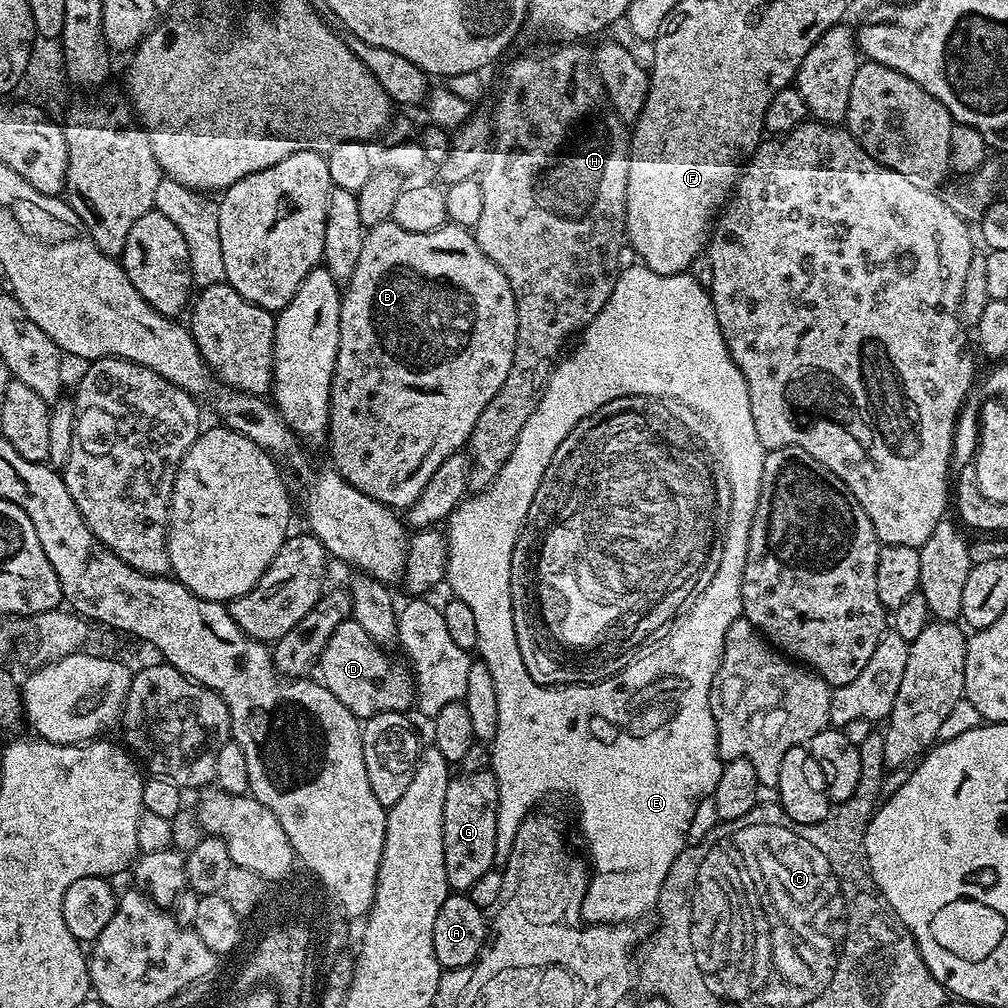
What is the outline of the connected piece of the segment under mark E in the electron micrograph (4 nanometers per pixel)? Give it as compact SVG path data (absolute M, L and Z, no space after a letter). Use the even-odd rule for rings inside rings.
M633 262L633 264L632 264L632 265L630 265L630 266L629 266L629 268L628 268L628 265L627 265L627 266L624 266L624 267L621 267L621 269L620 269L620 271L619 271L619 273L618 273L618 275L617 275L617 278L616 278L616 285L615 285L615 286L614 286L614 290L613 290L613 291L612 291L612 293L611 293L611 294L610 294L610 298L609 298L609 299L608 299L608 301L607 301L607 302L606 302L606 306L602 306L602 310L601 310L601 311L600 311L600 312L599 312L599 314L597 314L597 315L596 315L596 316L595 316L595 317L594 317L594 319L592 319L592 321L590 321L590 322L589 322L589 324L588 324L588 326L587 326L587 328L585 328L585 329L584 329L584 331L583 331L583 333L582 333L582 335L581 335L581 336L580 336L580 337L579 337L579 340L580 340L580 345L578 345L578 346L577 346L577 348L576 348L576 349L574 349L574 350L573 350L573 352L572 352L572 356L568 356L568 355L565 355L565 356L564 356L564 357L563 357L563 359L561 359L561 360L560 360L560 361L559 361L559 363L557 363L557 364L556 364L556 365L555 365L555 367L553 367L553 369L552 369L552 375L551 375L551 376L549 376L549 378L548 378L548 384L547 384L547 386L545 386L545 387L544 387L544 391L543 391L543 392L541 392L541 394L540 394L540 401L539 401L539 402L538 402L538 406L537 406L537 407L536 407L536 409L535 409L535 410L534 410L534 414L530 414L530 418L526 418L526 426L522 426L522 434L518 434L518 442L514 442L514 450L513 450L513 451L512 451L512 453L511 453L511 454L510 454L510 458L506 458L506 466L502 466L502 470L498 470L498 478L497 478L497 479L496 479L496 480L495 480L495 482L493 482L493 484L491 484L491 485L490 485L490 486L489 486L489 488L487 488L487 490L486 490L486 491L485 491L485 492L477 492L477 493L475 493L475 494L472 494L472 495L469 495L469 496L468 496L468 497L467 497L467 498L465 498L465 499L463 499L463 500L461 500L461 502L460 502L460 505L459 505L459 506L458 506L458 507L456 507L456 509L455 509L455 510L454 510L454 511L452 511L452 513L451 513L451 514L450 514L450 515L448 515L448 518L447 518L447 521L446 521L446 539L447 539L447 542L448 542L448 574L447 574L447 577L446 577L446 584L449 584L449 586L450 586L450 587L452 587L452 593L451 593L451 595L452 595L452 596L453 596L453 597L455 597L455 599L457 599L457 600L461 600L461 601L462 601L462 602L466 602L466 606L470 606L470 610L471 610L471 611L472 611L472 613L474 613L474 622L475 622L475 624L476 624L476 625L477 625L477 626L478 626L478 642L477 642L477 643L476 643L476 646L475 646L475 651L476 651L476 652L477 652L477 653L479 653L479 652L480 652L480 656L479 656L479 659L480 659L480 660L481 660L481 661L482 661L482 662L483 662L483 664L484 664L484 665L485 665L485 666L486 666L486 667L487 667L487 668L488 668L488 669L489 669L489 670L490 670L490 675L491 675L491 677L492 677L492 679L493 679L493 680L494 680L494 691L495 691L495 693L496 693L496 695L497 695L497 702L498 702L498 728L497 728L497 734L496 734L496 736L495 736L495 738L493 738L493 740L491 740L491 743L490 743L490 747L491 747L491 750L492 750L492 767L491 767L491 769L490 769L490 770L491 770L491 772L492 772L492 773L493 773L493 774L494 774L494 778L495 778L495 779L496 779L496 781L497 781L497 782L498 782L498 842L497 842L497 843L496 843L496 864L497 864L497 865L500 865L500 866L503 866L503 864L505 864L505 863L506 863L506 862L507 862L507 861L508 861L508 852L509 852L509 851L510 851L510 849L512 849L512 843L513 843L513 842L514 842L514 838L515 838L515 837L516 837L516 831L517 831L517 830L518 830L518 826L519 826L519 825L520 825L520 823L522 823L522 822L523 822L523 820L525 820L525 819L526 819L526 818L527 818L527 817L528 817L528 816L529 816L529 815L530 815L530 813L531 813L531 812L532 812L532 811L533 811L533 809L535 809L535 808L536 808L536 807L537 807L537 805L539 805L539 804L536 804L536 803L538 803L538 802L539 802L539 800L544 800L544 799L546 799L546 798L547 798L547 796L552 796L552 795L554 795L554 794L555 794L555 792L569 792L569 794L570 794L570 795L572 795L572 800L573 800L573 802L574 802L574 803L576 803L576 808L577 808L577 810L578 810L578 811L580 811L580 832L581 832L581 834L582 834L582 835L584 835L584 840L585 840L585 842L586 842L586 843L588 843L588 852L589 852L589 854L590 854L590 855L592 855L592 860L591 860L591 859L590 859L590 879L589 879L589 882L588 882L588 889L587 889L587 890L586 890L586 894L585 894L585 895L584 895L584 897L583 897L583 898L582 898L582 906L581 906L581 907L580 907L580 918L581 918L581 921L583 921L583 923L584 923L584 924L585 924L585 925L588 925L588 926L589 926L589 925L594 925L594 924L626 924L626 923L629 923L629 922L636 922L636 921L639 921L639 919L638 919L638 918L639 918L639 916L644 916L644 915L646 915L646 914L647 914L647 912L648 912L648 911L650 911L650 910L651 910L651 908L652 908L652 911L653 911L653 909L655 909L655 908L656 908L656 907L657 907L657 905L659 905L659 903L660 903L660 891L661 891L661 890L662 890L662 882L666 882L666 874L670 874L670 866L674 866L674 858L678 858L678 854L679 854L679 853L680 853L680 852L681 852L681 850L682 850L682 849L683 849L683 848L684 848L684 847L685 847L685 846L686 846L686 845L687 845L687 844L688 844L688 831L689 831L689 830L690 830L690 822L694 822L694 821L695 821L695 815L696 815L696 813L698 813L698 808L699 808L699 804L700 804L700 803L701 803L701 802L702 802L702 801L703 801L703 800L706 800L706 799L709 799L709 797L711 797L711 795L712 795L712 793L713 793L713 792L715 792L715 791L716 791L716 787L717 787L717 786L718 786L718 778L722 778L722 770L723 770L723 769L724 769L724 764L723 764L723 763L722 763L722 761L721 761L721 758L720 758L720 751L719 751L719 750L718 750L718 738L717 738L717 737L716 737L716 727L715 727L715 726L714 726L714 714L713 714L713 713L712 713L712 711L711 711L711 710L710 710L710 690L711 690L711 689L712 689L712 683L713 683L713 682L714 682L714 674L715 674L715 673L716 673L716 671L717 671L717 670L718 670L718 666L719 666L719 665L720 665L720 659L721 659L721 658L722 658L722 654L723 654L723 653L724 653L724 642L725 642L725 640L726 640L726 630L730 630L730 622L734 622L734 621L735 621L735 620L738 620L738 619L741 619L741 616L742 616L742 613L743 613L743 610L744 610L744 607L743 607L743 606L742 606L742 578L743 578L743 577L744 577L744 571L745 571L745 570L746 570L746 562L747 562L747 561L748 561L748 547L749 547L749 546L750 546L750 526L751 526L751 525L752 525L752 523L753 523L753 522L754 522L754 514L755 514L755 513L756 513L756 511L757 511L757 510L758 510L758 502L759 502L759 501L760 501L760 492L761 492L761 491L762 491L762 490L763 490L763 488L762 488L762 470L763 470L763 469L764 469L764 457L765 457L765 455L766 455L766 449L765 449L765 448L764 448L764 447L763 447L763 446L762 446L762 442L758 442L758 430L757 430L757 429L756 429L756 427L755 427L755 426L754 426L754 414L750 414L750 394L749 394L749 393L748 393L748 387L747 387L747 386L746 386L746 378L742 378L742 370L738 370L738 366L737 366L737 365L736 365L736 363L735 363L735 362L734 362L734 358L733 358L733 357L732 357L732 355L731 355L731 354L730 354L730 350L729 350L729 349L728 349L728 347L727 347L727 346L726 346L726 342L725 342L725 341L724 341L724 335L723 335L723 334L722 334L722 330L721 330L721 329L720 329L720 327L719 327L719 326L718 326L718 318L717 318L717 317L716 317L716 315L715 315L715 314L714 314L714 306L713 306L713 305L712 305L712 297L711 297L711 295L710 295L710 292L709 292L709 289L707 289L707 288L703 288L703 287L702 287L702 286L698 286L698 282L694 282L694 278L693 278L693 277L692 277L692 275L691 275L691 274L689 274L689 273L688 273L688 272L679 272L679 273L678 273L678 274L674 274L674 275L673 275L673 276L667 276L667 275L666 275L666 274L654 274L654 273L653 273L653 272L651 272L651 270L650 270L650 269L648 269L648 267L646 267L646 265L645 265L645 264L642 264L642 263L639 263L639 262ZM623 396L650 396L650 397L653 397L653 398L664 398L664 397L660 397L660 396L669 396L669 398L670 398L670 399L672 399L672 400L677 400L677 402L678 402L678 403L680 403L680 404L685 404L685 406L686 406L686 407L688 407L688 408L693 408L693 410L694 410L694 411L696 411L696 412L697 412L697 414L698 414L698 415L700 415L700 416L705 416L705 418L706 418L706 419L708 419L708 424L709 424L709 426L710 426L710 427L712 427L712 432L713 432L713 434L714 434L714 435L716 435L716 444L717 444L717 446L718 446L718 447L720 447L720 454L721 454L721 456L722 456L722 460L723 460L723 462L724 462L724 476L725 476L725 478L726 478L726 479L728 479L728 521L726 521L726 522L725 522L725 524L724 524L724 521L723 521L723 524L722 524L722 539L721 539L721 540L720 540L720 541L719 541L719 544L718 544L718 559L717 559L717 560L716 560L716 561L715 561L715 564L716 564L716 563L717 563L717 564L716 564L716 569L714 569L714 568L715 568L715 564L714 564L714 567L713 567L713 568L712 568L712 569L711 569L711 572L712 572L712 571L713 571L713 572L712 572L712 577L710 577L710 576L711 576L711 572L710 572L710 575L709 575L709 576L708 576L708 577L707 577L707 580L708 580L708 579L709 579L709 580L708 580L708 585L706 585L706 584L707 584L707 580L706 580L706 583L705 583L705 584L704 584L704 585L703 585L703 587L701 587L701 588L700 588L700 589L699 589L699 591L697 591L697 592L696 592L696 593L695 593L695 596L694 596L694 599L693 599L693 600L692 600L692 601L691 601L691 603L689 603L689 604L688 604L688 605L687 605L687 607L685 607L685 608L684 608L684 609L683 609L683 611L681 611L681 612L680 612L680 613L679 613L679 616L678 616L678 619L677 619L677 620L676 620L676 621L675 621L675 623L673 623L673 624L672 624L672 625L671 625L671 628L670 628L670 631L672 631L672 633L670 633L670 634L669 634L669 636L668 636L668 637L666 637L666 638L665 638L665 640L664 640L664 641L662 641L662 642L661 642L661 644L660 644L660 645L658 645L658 646L657 646L657 648L652 648L652 649L650 649L650 650L649 650L649 652L644 652L644 651L641 651L641 652L640 652L640 653L639 653L639 655L637 655L637 656L636 656L636 657L635 657L635 658L632 658L632 659L636 659L636 658L637 658L637 660L632 660L632 659L629 659L629 660L628 660L628 661L627 661L627 663L625 663L625 664L624 664L624 665L623 665L623 667L621 667L621 668L620 668L620 669L619 669L619 670L616 670L616 671L620 671L620 670L621 670L621 672L616 672L616 673L614 673L614 674L613 674L613 676L608 676L608 675L605 675L605 676L604 676L604 677L603 677L603 678L601 678L601 679L600 679L600 680L599 680L599 681L597 681L597 682L596 682L596 683L588 683L588 684L562 684L562 685L560 685L560 686L559 686L559 687L544 687L544 686L542 686L542 685L539 685L539 684L538 684L538 682L534 682L534 679L532 679L532 677L531 677L531 671L530 671L530 666L528 666L528 664L527 664L527 662L526 662L526 661L524 661L524 652L523 652L523 650L522 650L522 649L520 649L520 644L522 644L522 640L521 640L521 637L519 637L519 636L517 636L517 634L516 634L516 631L515 631L515 630L514 630L514 622L515 622L515 621L516 621L516 620L515 620L515 619L514 619L514 617L513 617L513 616L512 616L512 581L513 581L513 579L514 579L514 565L513 565L513 562L512 562L512 555L513 555L513 554L514 554L514 546L515 546L515 545L516 545L516 539L517 539L517 538L518 538L518 534L519 534L519 533L520 533L520 531L521 531L521 530L522 530L522 526L523 526L523 525L524 525L524 523L525 523L525 522L526 522L526 514L527 514L527 513L528 513L528 511L529 511L529 510L530 510L530 502L531 502L531 501L532 501L532 499L533 499L533 498L534 498L534 494L535 494L535 493L536 493L536 491L537 491L537 490L538 490L538 486L539 486L539 485L540 485L540 483L541 483L541 482L542 482L542 474L546 474L546 466L550 466L550 458L554 458L554 450L558 450L558 446L562 446L562 438L566 438L566 434L570 434L570 430L574 430L574 426L578 426L578 422L582 422L582 418L586 418L586 417L587 417L587 416L589 416L589 415L590 415L590 414L594 414L594 413L595 413L595 412L596 412L596 411L597 411L597 410L598 410L598 409L599 409L599 408L601 408L601 407L602 407L602 406L603 406L603 404L605 404L605 403L606 403L606 402L610 402L610 401L611 401L611 400L613 400L613 399L614 399L614 398L622 398L622 397L623 397Z

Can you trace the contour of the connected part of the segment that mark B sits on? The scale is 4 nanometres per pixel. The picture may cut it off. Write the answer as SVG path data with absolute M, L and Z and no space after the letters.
M392 220L382 222L378 226L367 229L363 233L358 254L358 266L354 266L354 274L343 285L340 298L340 333L338 334L338 358L332 375L330 386L330 408L328 410L328 431L326 433L326 449L332 455L331 467L354 490L362 490L379 504L393 510L407 510L426 490L426 482L434 478L434 470L446 462L446 458L457 455L467 445L470 434L474 430L474 422L482 415L482 410L490 406L490 398L502 390L502 382L506 382L506 374L510 374L510 366L514 362L514 346L518 338L518 310L514 302L514 290L510 290L510 282L486 254L478 246L475 235L467 228L456 224L445 224L438 230L430 230L426 234L414 234L414 230L402 230Z

